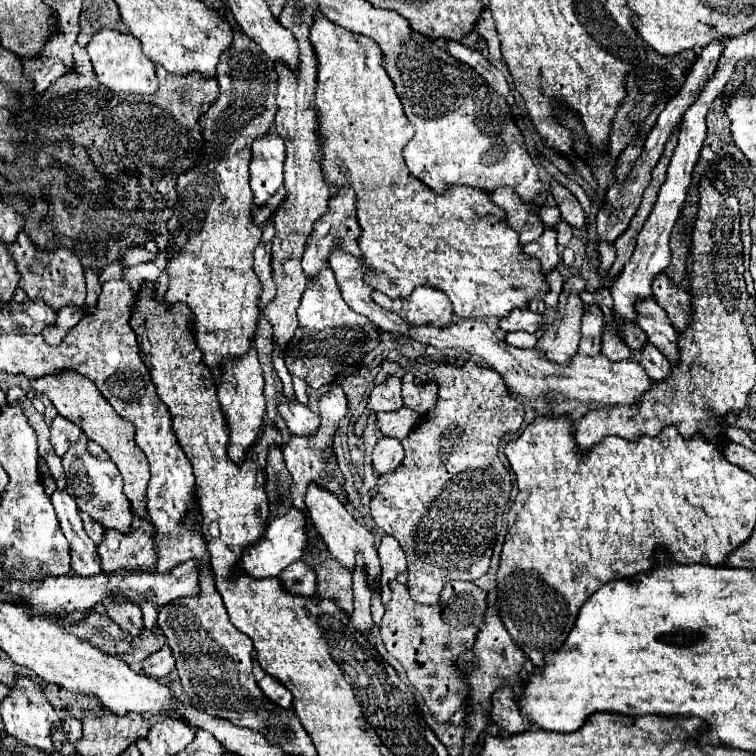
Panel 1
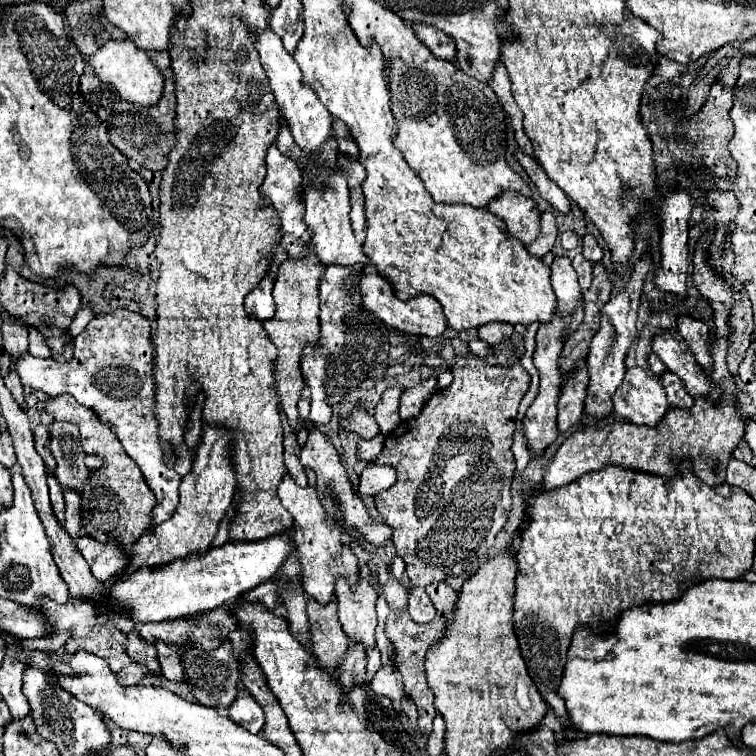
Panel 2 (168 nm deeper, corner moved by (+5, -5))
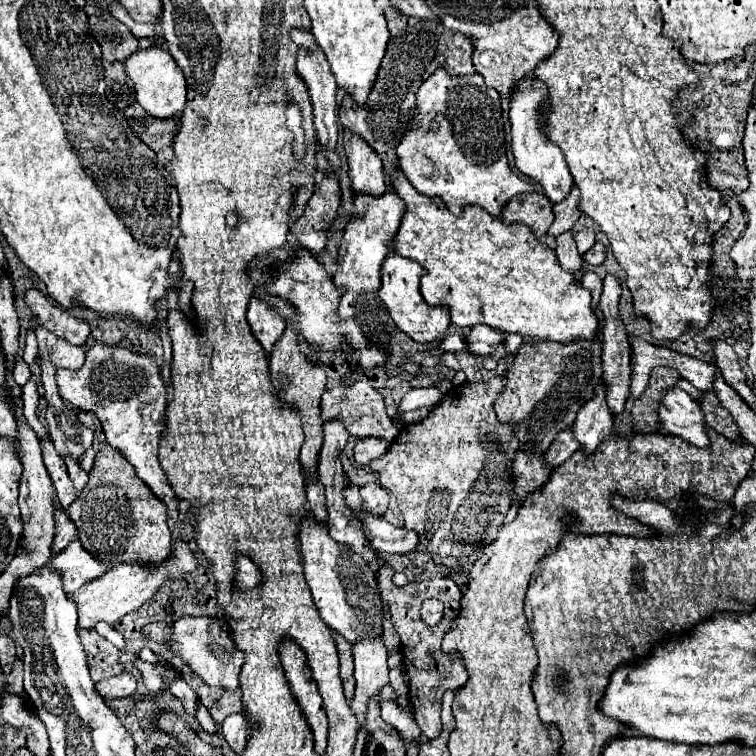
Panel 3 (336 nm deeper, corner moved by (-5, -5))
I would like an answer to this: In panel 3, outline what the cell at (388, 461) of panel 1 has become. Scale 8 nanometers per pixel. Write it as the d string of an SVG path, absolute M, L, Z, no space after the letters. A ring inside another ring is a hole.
M367 483L360 488L360 494L364 498L366 510L384 516L389 504L389 496L378 483Z

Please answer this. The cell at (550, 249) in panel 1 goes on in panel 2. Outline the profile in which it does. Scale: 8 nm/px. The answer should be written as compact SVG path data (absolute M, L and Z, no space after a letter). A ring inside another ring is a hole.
M544 212L544 214L542 214L542 228L540 228L540 234L538 234L538 238L536 238L530 246L526 246L526 248L528 248L530 254L542 258L542 256L554 246L556 236L558 236L558 226L556 226L554 214L552 214L552 212Z

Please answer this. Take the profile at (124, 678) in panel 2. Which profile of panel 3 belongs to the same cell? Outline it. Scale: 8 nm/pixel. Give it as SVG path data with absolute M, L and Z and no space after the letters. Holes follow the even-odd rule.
M122 672L114 678L96 682L96 686L104 698L124 698L136 692L136 678L130 672Z

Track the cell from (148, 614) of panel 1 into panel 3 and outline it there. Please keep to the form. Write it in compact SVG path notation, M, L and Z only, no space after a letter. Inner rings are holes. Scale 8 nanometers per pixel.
M198 700L198 702L196 702L196 718L198 718L200 726L204 728L204 732L208 732L208 734L216 734L214 720L212 720L212 716L210 716L208 708L202 704L202 700Z

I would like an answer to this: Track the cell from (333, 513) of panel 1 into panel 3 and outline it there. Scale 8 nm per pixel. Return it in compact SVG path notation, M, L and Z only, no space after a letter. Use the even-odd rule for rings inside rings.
M366 636L352 644L354 656L354 678L356 694L350 702L352 712L358 718L358 724L364 724L366 702L372 696L378 696L378 690L388 682L388 664L386 664L386 646L382 636Z

